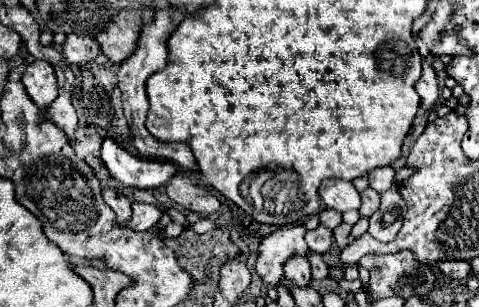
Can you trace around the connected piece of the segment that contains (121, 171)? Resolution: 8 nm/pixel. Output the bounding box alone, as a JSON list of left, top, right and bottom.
[100,138,176,190]

